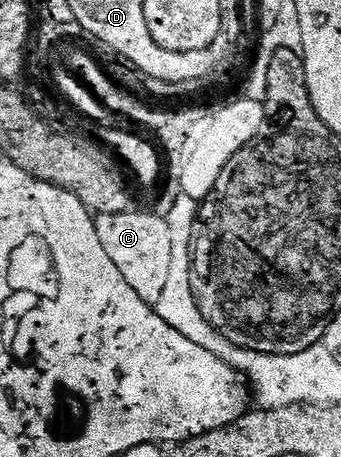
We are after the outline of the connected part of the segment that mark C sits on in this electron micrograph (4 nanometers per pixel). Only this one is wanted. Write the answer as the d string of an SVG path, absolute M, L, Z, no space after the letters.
M105 213L95 214L98 239L102 239L102 247L106 255L114 262L114 267L122 271L122 279L138 291L138 299L155 307L158 299L162 299L162 291L170 276L170 227L167 216L156 213Z

